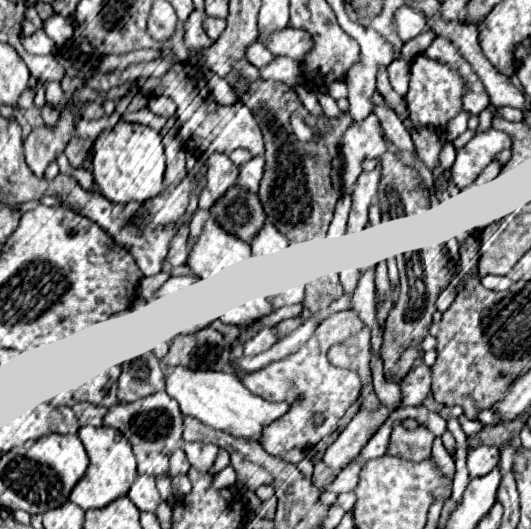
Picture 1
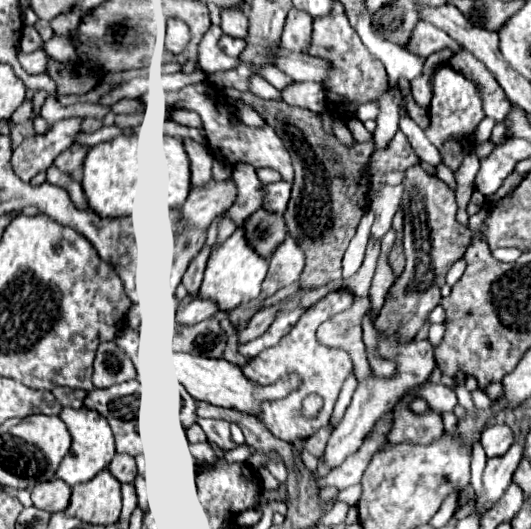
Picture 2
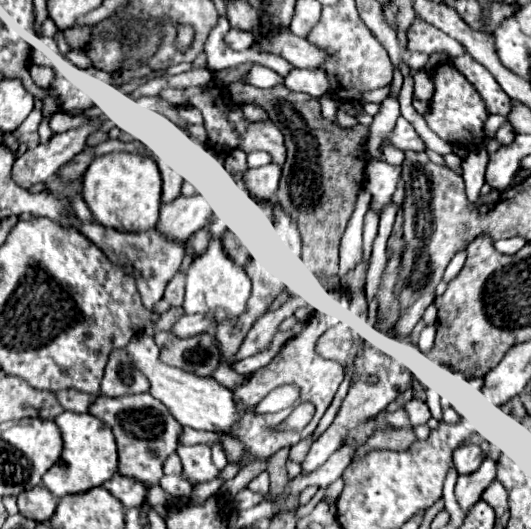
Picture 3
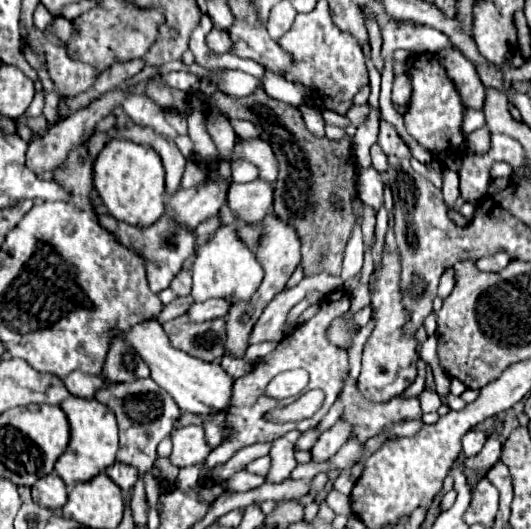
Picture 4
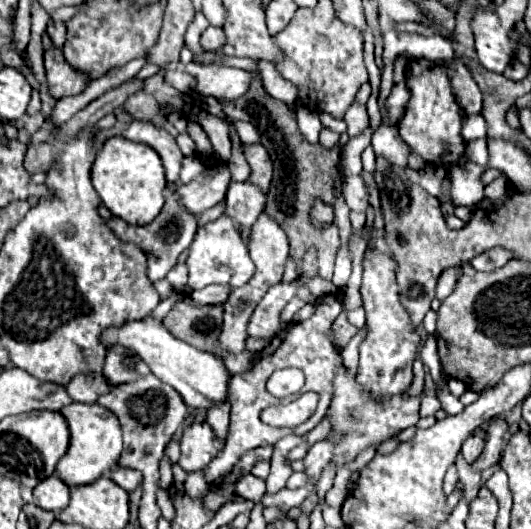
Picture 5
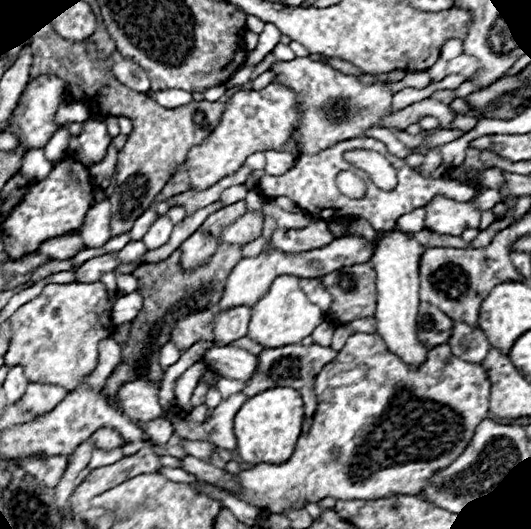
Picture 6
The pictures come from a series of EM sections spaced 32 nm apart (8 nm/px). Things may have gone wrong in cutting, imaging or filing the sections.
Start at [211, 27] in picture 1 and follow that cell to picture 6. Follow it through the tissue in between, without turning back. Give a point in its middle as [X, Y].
[104, 437]

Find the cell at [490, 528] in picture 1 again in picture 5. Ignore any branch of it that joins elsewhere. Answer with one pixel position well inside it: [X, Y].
[483, 510]

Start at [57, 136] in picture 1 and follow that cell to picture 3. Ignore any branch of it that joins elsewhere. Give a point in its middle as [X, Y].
[39, 165]

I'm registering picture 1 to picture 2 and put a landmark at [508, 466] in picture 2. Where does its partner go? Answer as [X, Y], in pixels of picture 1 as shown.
[491, 485]

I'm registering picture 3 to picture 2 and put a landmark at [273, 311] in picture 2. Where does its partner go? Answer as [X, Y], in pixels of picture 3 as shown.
[267, 328]

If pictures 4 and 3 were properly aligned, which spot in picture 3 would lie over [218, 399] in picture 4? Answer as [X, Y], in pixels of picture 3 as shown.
[219, 414]

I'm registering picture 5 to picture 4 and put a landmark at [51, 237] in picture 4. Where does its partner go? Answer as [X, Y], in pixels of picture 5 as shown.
[50, 242]

